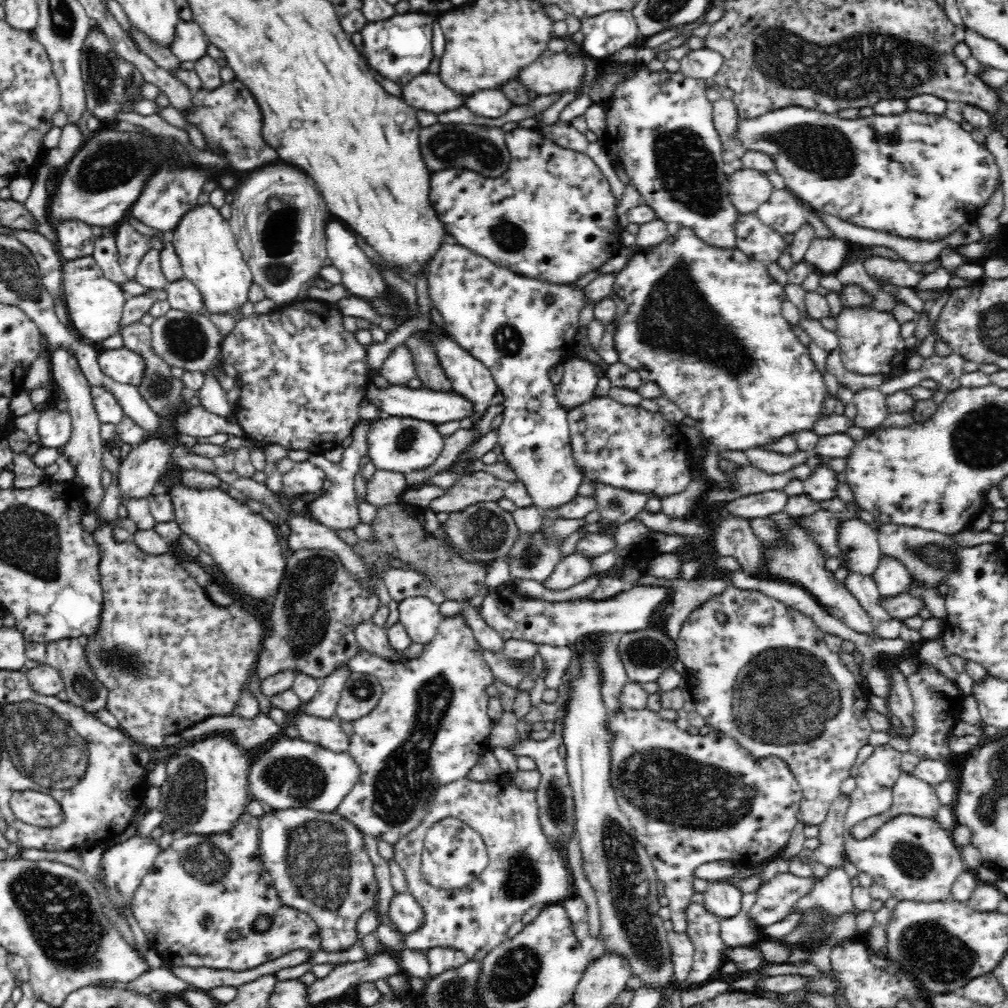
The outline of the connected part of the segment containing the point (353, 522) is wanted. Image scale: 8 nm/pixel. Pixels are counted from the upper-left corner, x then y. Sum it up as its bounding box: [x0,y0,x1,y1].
[305,421,374,530]

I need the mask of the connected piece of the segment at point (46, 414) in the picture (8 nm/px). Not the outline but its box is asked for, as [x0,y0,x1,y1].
[37,408,72,449]

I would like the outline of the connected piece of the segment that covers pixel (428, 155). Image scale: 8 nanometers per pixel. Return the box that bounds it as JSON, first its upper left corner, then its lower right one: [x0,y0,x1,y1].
[420,124,511,178]

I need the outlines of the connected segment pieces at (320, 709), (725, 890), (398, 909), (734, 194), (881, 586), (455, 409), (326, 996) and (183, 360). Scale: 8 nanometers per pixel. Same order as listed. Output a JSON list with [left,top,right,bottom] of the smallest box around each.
[[302,664,352,719],[703,881,743,919],[389,892,423,933],[729,169,774,214],[872,556,911,598],[365,382,474,424],[307,951,400,1006],[150,308,223,372]]

